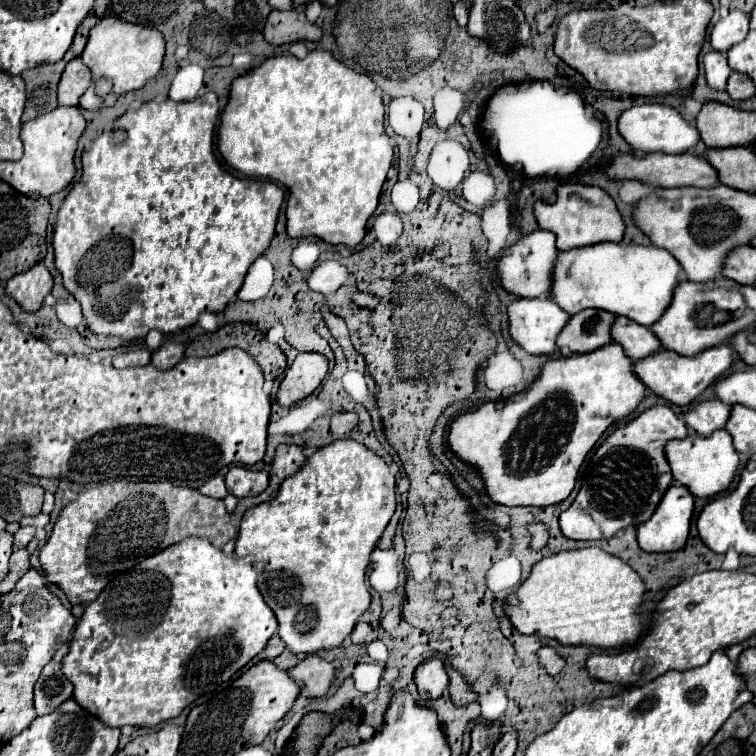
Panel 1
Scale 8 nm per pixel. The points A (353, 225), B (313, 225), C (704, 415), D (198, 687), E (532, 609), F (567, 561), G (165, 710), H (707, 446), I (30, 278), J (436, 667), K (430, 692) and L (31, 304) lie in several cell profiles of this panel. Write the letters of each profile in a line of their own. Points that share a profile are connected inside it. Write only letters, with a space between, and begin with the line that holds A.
A B
C
D G
E F
H
I L
J K

